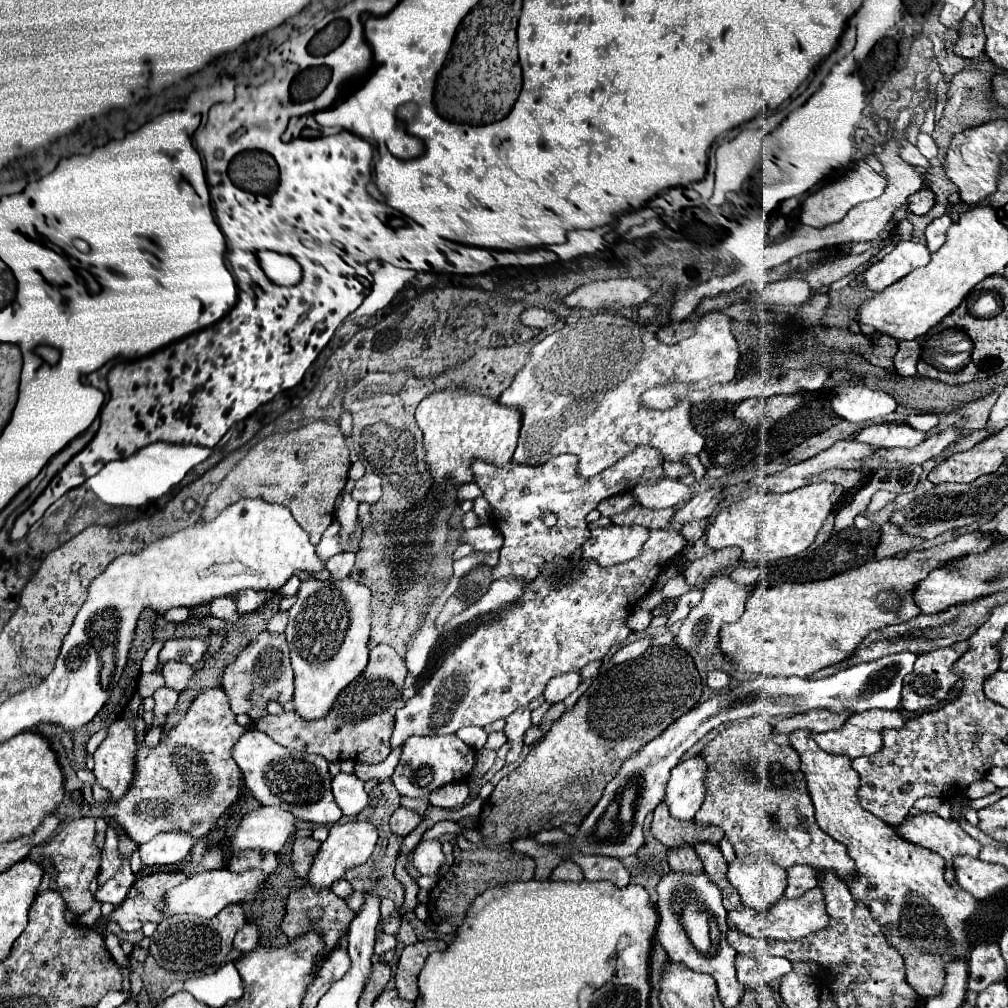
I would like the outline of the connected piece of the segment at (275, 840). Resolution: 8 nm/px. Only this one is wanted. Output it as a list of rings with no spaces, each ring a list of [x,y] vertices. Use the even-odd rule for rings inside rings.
[[[260,806],[242,818],[230,850],[240,852],[246,848],[256,848],[280,852],[286,844],[286,838],[290,838],[294,832],[296,816],[292,812],[284,812],[276,806]]]

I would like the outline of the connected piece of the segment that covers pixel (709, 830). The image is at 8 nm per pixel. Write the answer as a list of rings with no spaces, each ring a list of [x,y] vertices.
[[[660,802],[660,806],[654,810],[652,820],[652,834],[658,838],[664,846],[676,846],[682,842],[698,844],[698,842],[712,842],[718,844],[724,838],[724,830],[716,826],[700,826],[694,820],[672,820],[668,806]]]

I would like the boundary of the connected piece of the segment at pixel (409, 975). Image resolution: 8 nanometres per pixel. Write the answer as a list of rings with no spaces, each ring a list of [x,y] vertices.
[[[422,940],[422,942],[416,942],[402,950],[398,970],[394,976],[400,998],[416,1000],[416,996],[418,996],[416,980],[418,980],[418,974],[422,970],[426,956],[436,950],[444,950],[444,948],[446,948],[446,942],[442,942],[442,940]]]

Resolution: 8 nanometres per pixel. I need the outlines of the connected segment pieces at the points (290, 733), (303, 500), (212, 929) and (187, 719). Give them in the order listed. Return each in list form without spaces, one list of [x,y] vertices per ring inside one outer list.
[[[378,644],[370,650],[370,662],[366,670],[344,690],[340,692],[332,712],[324,720],[302,720],[294,710],[282,712],[280,716],[266,716],[260,722],[254,722],[254,728],[272,736],[278,744],[288,750],[314,752],[324,756],[328,762],[370,762],[378,764],[390,754],[390,734],[394,730],[394,714],[404,706],[402,684],[408,670],[404,658],[386,644]]]
[[[316,420],[290,432],[276,432],[260,440],[208,496],[202,522],[214,520],[224,508],[238,502],[238,498],[262,498],[290,508],[294,520],[310,534],[312,544],[318,544],[322,532],[334,520],[334,500],[346,486],[348,468],[348,448],[338,426]]]
[[[240,904],[226,906],[218,916],[210,920],[204,920],[192,914],[172,916],[158,924],[154,936],[150,938],[150,954],[154,956],[158,966],[166,970],[204,976],[204,974],[216,972],[226,964],[226,956],[232,950],[232,940],[244,924],[246,924],[246,918]]]
[[[222,688],[206,690],[192,702],[184,718],[172,730],[168,730],[168,738],[162,740],[158,748],[148,750],[144,746],[140,752],[136,752],[134,784],[122,796],[122,800],[110,802],[106,806],[96,802],[90,806],[90,812],[86,816],[94,818],[112,816],[126,830],[126,834],[132,836],[136,844],[144,844],[152,840],[158,832],[168,832],[168,830],[180,830],[192,838],[206,836],[216,826],[218,818],[226,812],[226,808],[238,798],[242,772],[232,758],[232,746],[238,742],[238,738],[244,732],[248,732],[248,728],[236,722],[236,714],[230,710],[230,700],[226,692]]]

